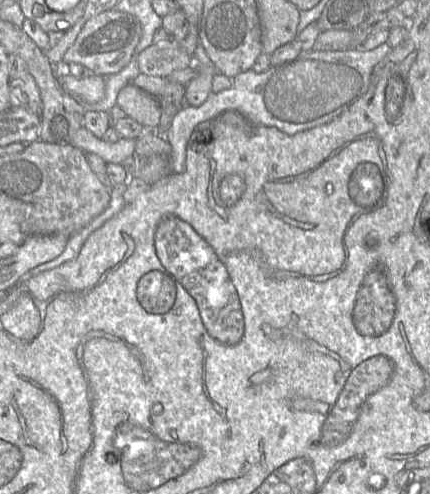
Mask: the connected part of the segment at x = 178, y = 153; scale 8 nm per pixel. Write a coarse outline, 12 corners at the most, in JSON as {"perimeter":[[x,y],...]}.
{"perimeter":[[386,41],[302,51],[250,69],[164,133],[185,171],[199,126],[230,110],[288,135],[334,120],[367,92]]}

